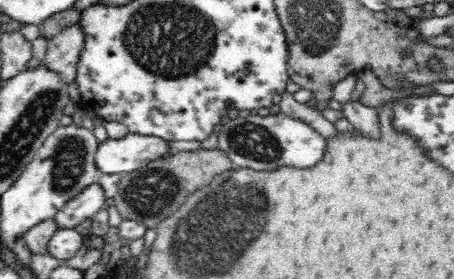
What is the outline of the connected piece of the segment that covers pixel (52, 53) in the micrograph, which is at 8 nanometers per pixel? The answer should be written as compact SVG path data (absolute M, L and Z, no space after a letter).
M80 25L58 33L48 40L44 68L54 72L65 85L74 83L77 77L77 64L84 47L84 36Z

